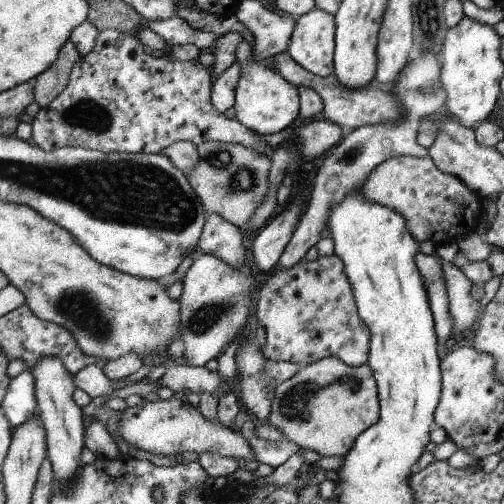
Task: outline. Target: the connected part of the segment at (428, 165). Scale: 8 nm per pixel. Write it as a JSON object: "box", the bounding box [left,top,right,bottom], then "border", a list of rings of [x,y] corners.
{"box":[362,154,484,245],"border":[[[429,154],[386,160],[366,180],[362,194],[380,206],[388,206],[399,212],[420,244],[427,240],[436,245],[456,242],[468,232],[475,232],[484,212],[481,204],[483,197],[468,188],[464,180],[441,170]]]}

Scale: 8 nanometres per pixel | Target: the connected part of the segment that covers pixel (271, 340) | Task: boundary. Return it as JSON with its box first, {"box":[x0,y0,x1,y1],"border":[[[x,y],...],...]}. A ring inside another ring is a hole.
{"box":[254,256,372,369],"border":[[[324,256],[312,261],[303,258],[288,270],[279,267],[273,270],[263,283],[254,317],[266,332],[266,344],[262,354],[268,361],[290,362],[299,369],[328,357],[336,357],[354,368],[368,362],[372,332],[368,330],[368,324],[364,324],[364,320],[360,318],[356,300],[352,300],[348,276],[344,274],[344,264],[336,256]]]}

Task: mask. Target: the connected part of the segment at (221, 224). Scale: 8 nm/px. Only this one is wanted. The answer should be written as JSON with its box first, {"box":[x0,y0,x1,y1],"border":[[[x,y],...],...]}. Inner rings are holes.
{"box":[199,213,244,270],"border":[[[206,213],[207,222],[203,227],[199,252],[210,252],[224,264],[240,270],[244,264],[244,238],[239,228],[226,222],[220,214]]]}

